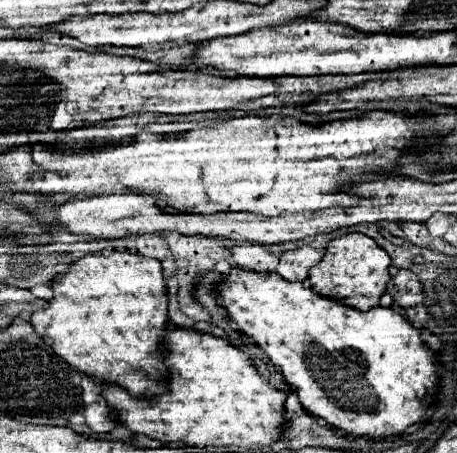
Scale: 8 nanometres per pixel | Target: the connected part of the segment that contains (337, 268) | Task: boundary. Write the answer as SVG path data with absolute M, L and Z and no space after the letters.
M349 233L327 245L323 259L309 271L309 283L311 289L323 297L341 301L343 305L359 311L369 311L379 305L379 299L385 293L387 281L391 279L389 265L391 257L371 237Z

